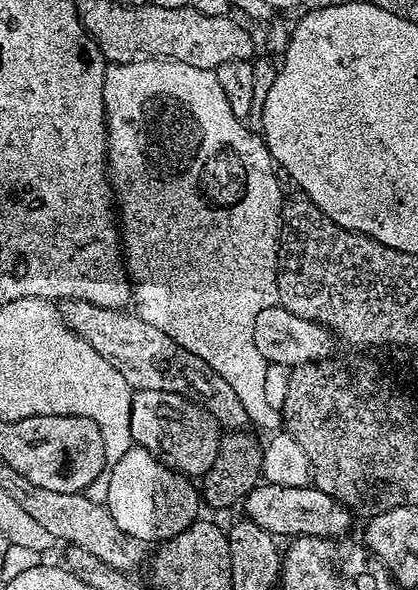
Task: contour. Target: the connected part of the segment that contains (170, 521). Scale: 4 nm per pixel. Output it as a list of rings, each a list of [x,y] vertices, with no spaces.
[[[136,445],[130,446],[123,457],[115,460],[112,467],[108,472],[109,484],[105,487],[103,503],[108,507],[115,525],[119,525],[123,533],[146,545],[157,545],[194,526],[196,519],[193,518],[197,515],[199,495],[196,490],[193,492],[193,487],[189,484],[192,482],[186,476],[170,470],[149,451]]]

